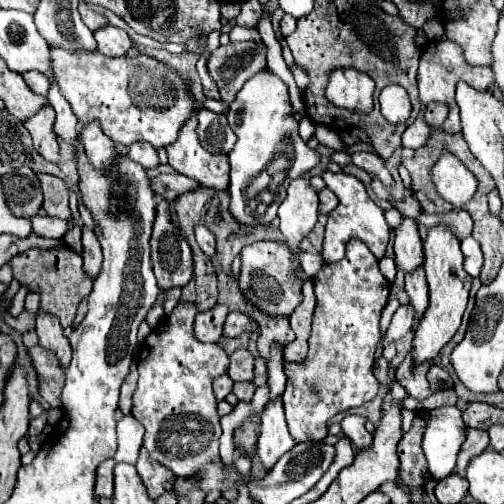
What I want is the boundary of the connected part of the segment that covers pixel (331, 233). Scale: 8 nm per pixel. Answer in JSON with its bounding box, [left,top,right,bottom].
[321,172,389,262]

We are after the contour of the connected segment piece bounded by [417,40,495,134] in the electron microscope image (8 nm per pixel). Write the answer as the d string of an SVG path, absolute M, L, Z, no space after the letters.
M437 40L437 42L431 42L425 46L423 54L421 54L421 64L419 64L419 74L417 74L417 82L419 82L419 100L423 104L423 110L429 102L445 102L449 106L449 116L447 120L443 122L443 130L449 132L449 134L455 134L455 132L461 132L461 122L459 122L459 108L457 108L457 102L455 102L455 84L459 80L465 80L467 84L479 88L479 90L487 90L493 86L495 78L493 78L493 72L491 68L473 68L465 62L463 58L463 50L451 42L451 40Z

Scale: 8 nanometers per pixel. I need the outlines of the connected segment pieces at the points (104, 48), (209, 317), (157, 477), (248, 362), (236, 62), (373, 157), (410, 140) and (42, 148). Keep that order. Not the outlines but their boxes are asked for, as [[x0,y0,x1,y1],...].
[[93,26,131,56],[195,306,229,342],[135,448,175,500],[227,350,255,380],[209,42,267,104],[351,150,395,190],[403,114,429,148],[23,106,59,162]]

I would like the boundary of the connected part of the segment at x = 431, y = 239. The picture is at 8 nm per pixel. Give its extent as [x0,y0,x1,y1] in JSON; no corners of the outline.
[413,222,471,362]

